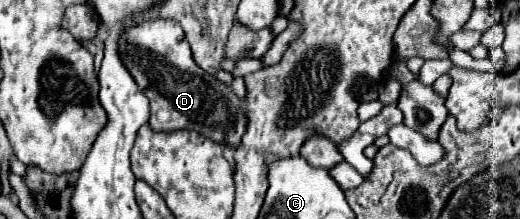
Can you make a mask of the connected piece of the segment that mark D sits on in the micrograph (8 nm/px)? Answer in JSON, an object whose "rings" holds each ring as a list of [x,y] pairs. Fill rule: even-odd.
{"rings":[[[145,19],[119,37],[119,57],[137,87],[145,91],[151,101],[149,125],[155,131],[195,129],[197,133],[233,149],[239,147],[245,133],[243,99],[239,99],[229,85],[217,81],[203,71],[191,57],[183,29],[171,19]]]}

